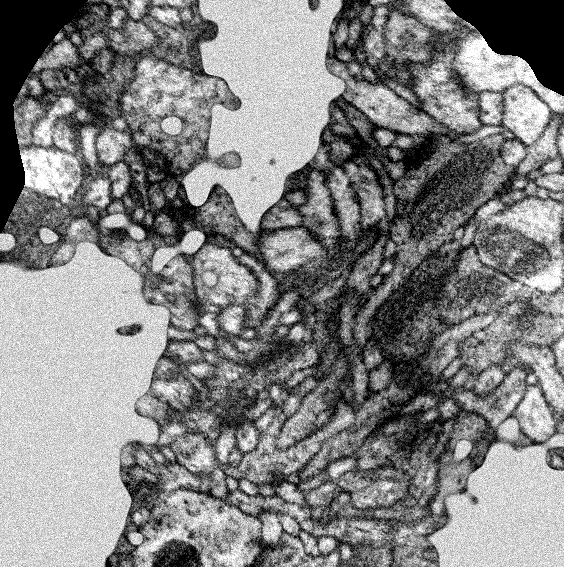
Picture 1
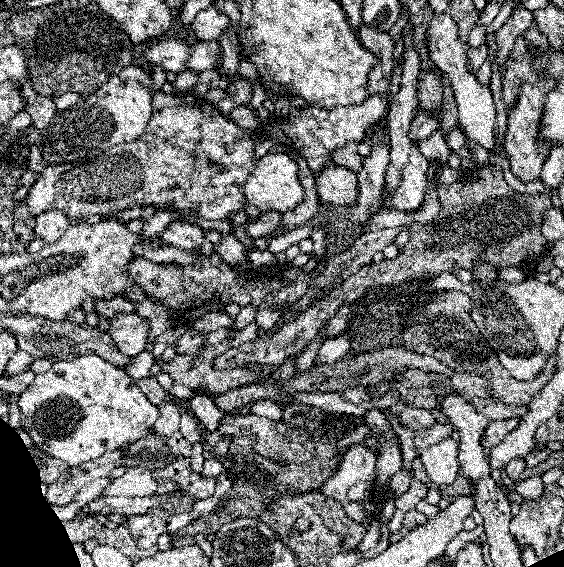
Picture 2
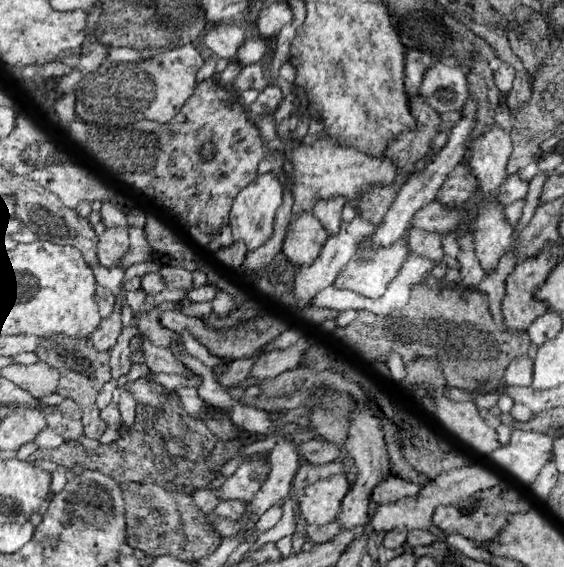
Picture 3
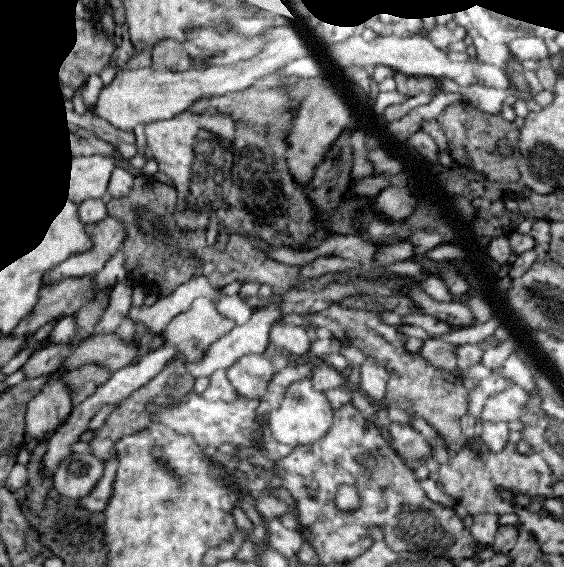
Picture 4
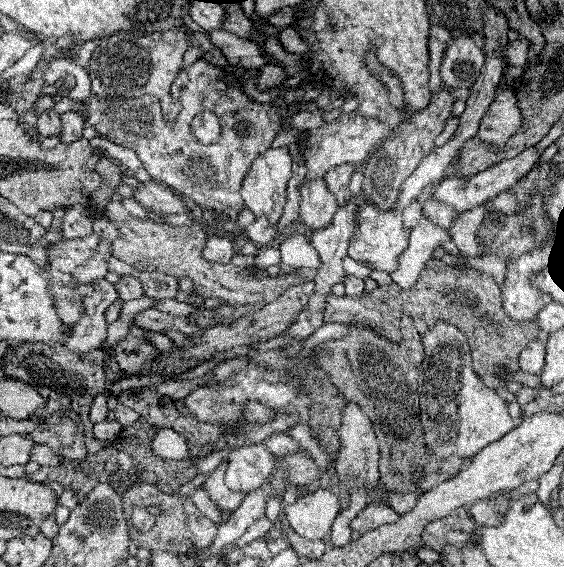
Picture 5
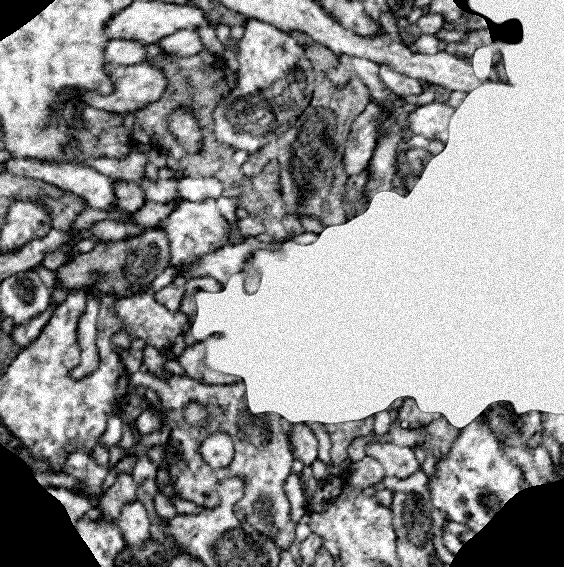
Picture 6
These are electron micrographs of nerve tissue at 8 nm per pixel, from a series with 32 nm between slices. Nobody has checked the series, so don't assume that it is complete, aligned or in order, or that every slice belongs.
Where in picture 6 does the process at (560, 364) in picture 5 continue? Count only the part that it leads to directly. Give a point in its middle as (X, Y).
(149, 20)

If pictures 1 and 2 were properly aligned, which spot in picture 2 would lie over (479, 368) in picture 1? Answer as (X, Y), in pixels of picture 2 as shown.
(416, 401)

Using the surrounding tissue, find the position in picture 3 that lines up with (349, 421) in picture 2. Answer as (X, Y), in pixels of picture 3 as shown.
(258, 440)

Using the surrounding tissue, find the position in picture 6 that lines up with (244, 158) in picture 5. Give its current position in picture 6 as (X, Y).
(214, 394)

